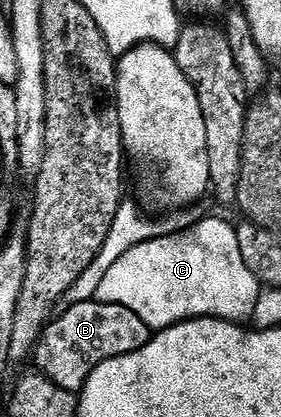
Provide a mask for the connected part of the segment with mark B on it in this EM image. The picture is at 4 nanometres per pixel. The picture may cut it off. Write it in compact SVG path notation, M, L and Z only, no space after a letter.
M91 300L66 308L62 313L58 321L50 320L45 326L35 348L36 368L72 393L85 388L85 380L99 363L139 351L155 336L139 315L115 303Z

